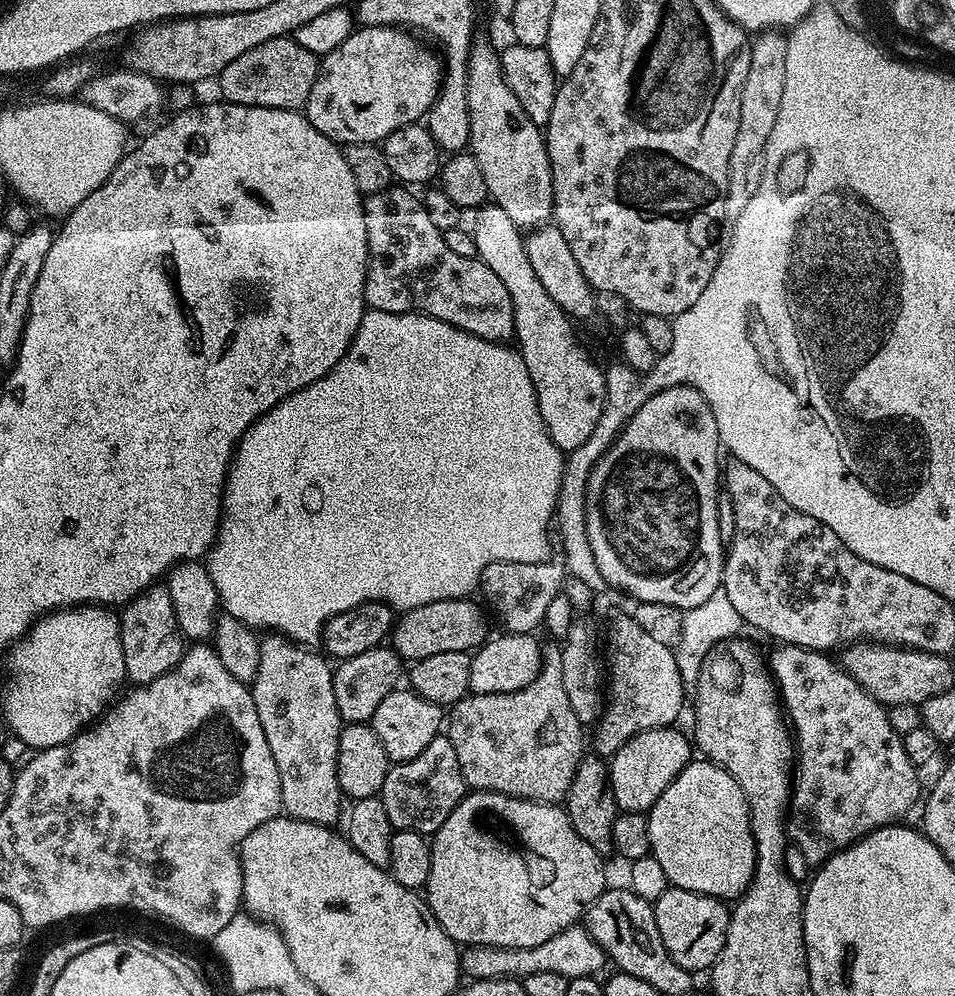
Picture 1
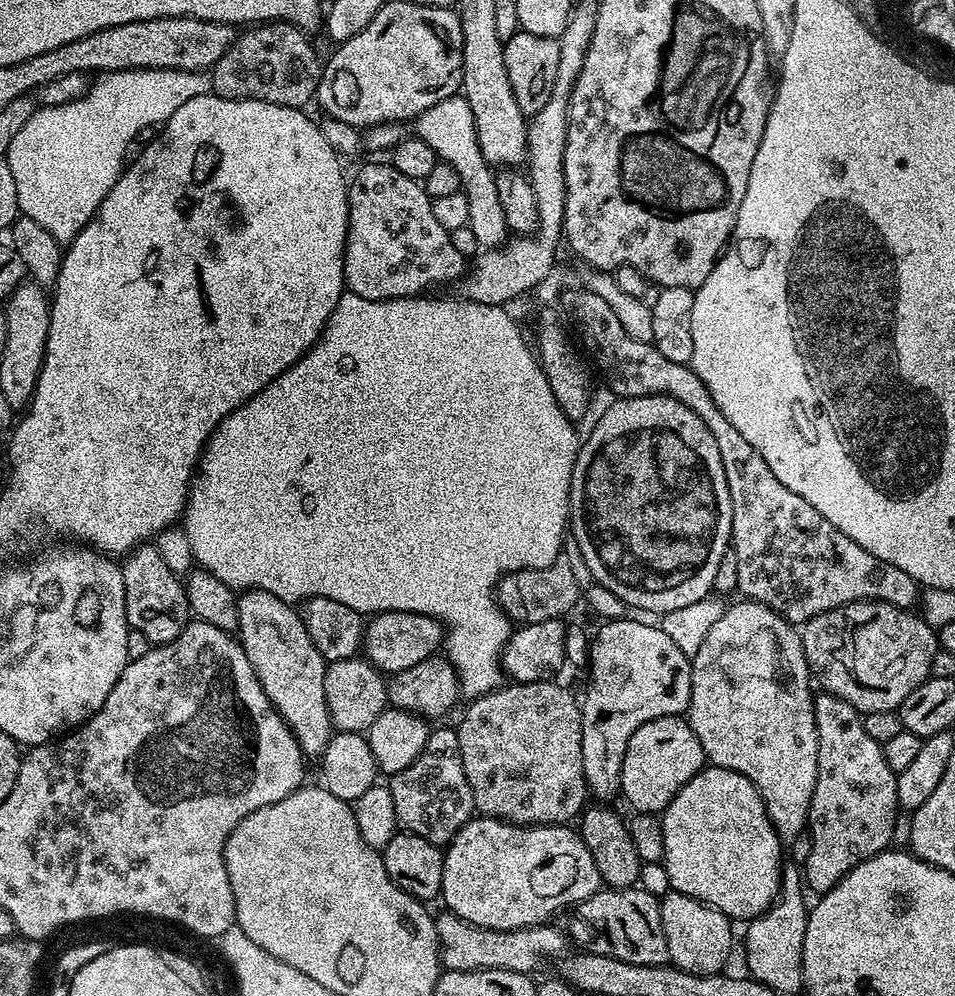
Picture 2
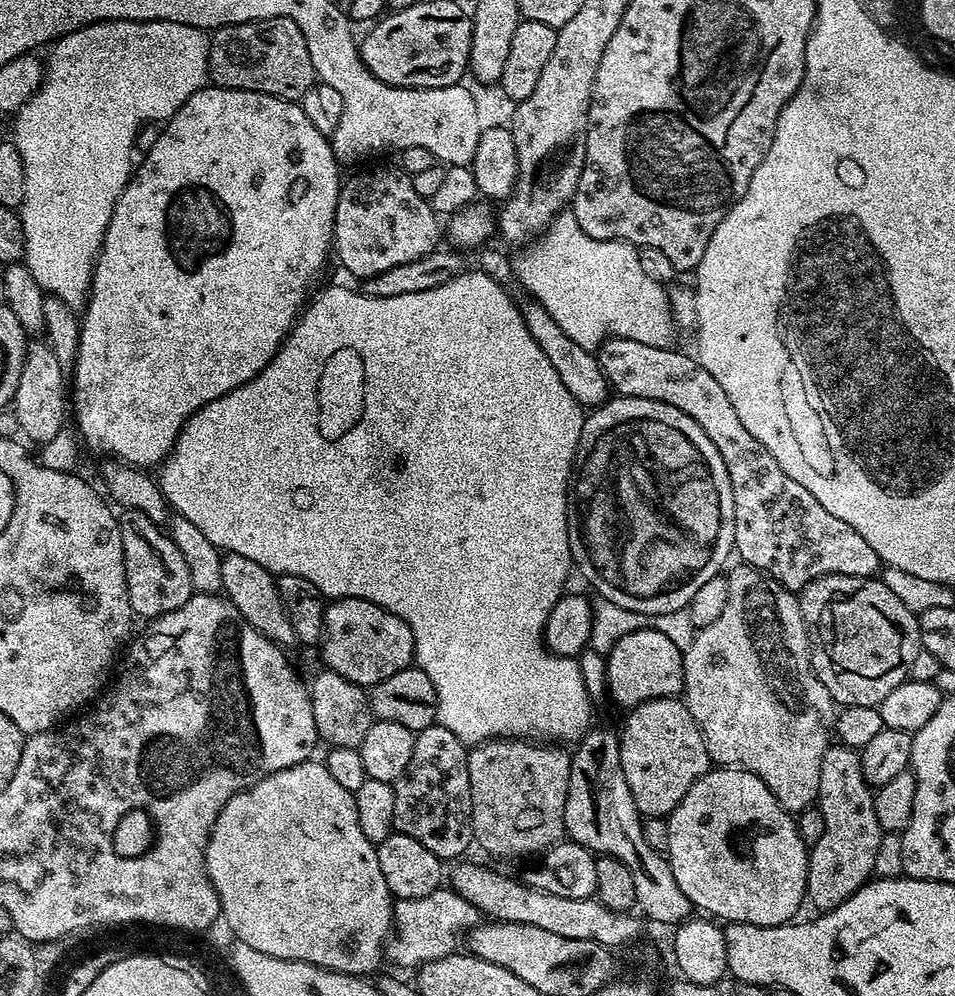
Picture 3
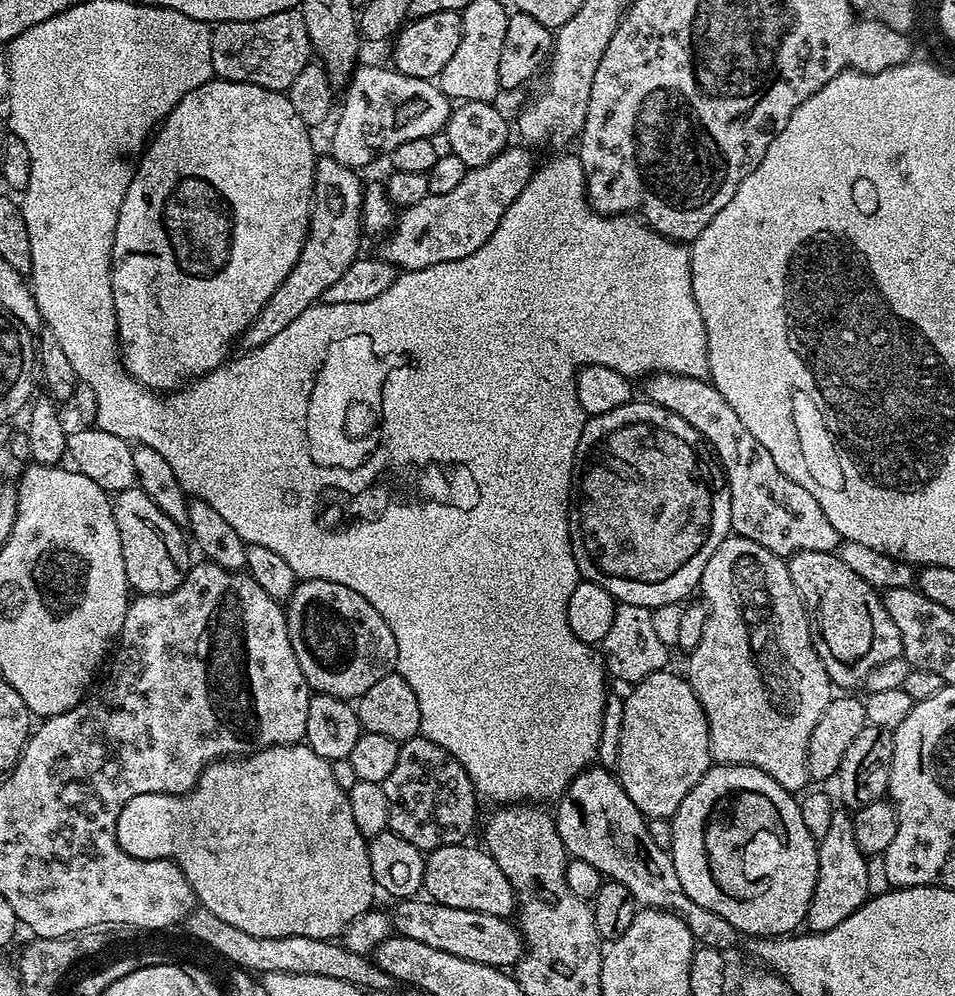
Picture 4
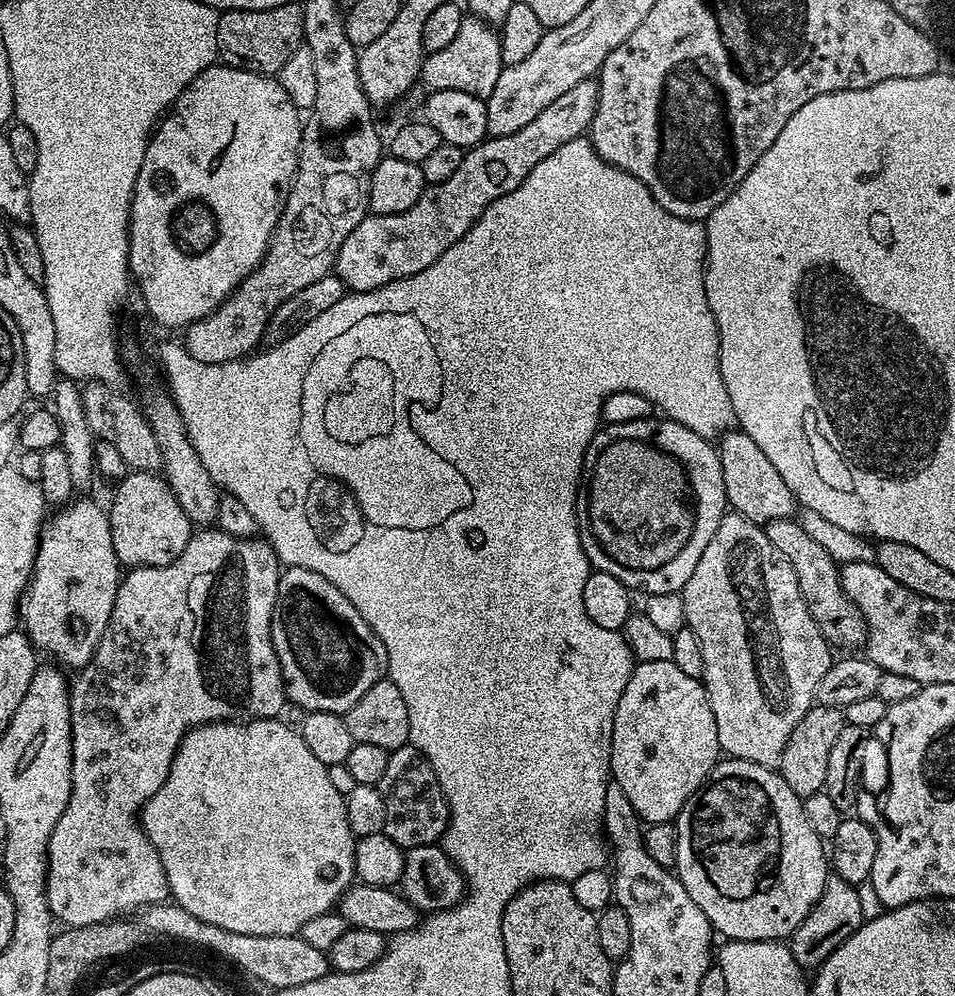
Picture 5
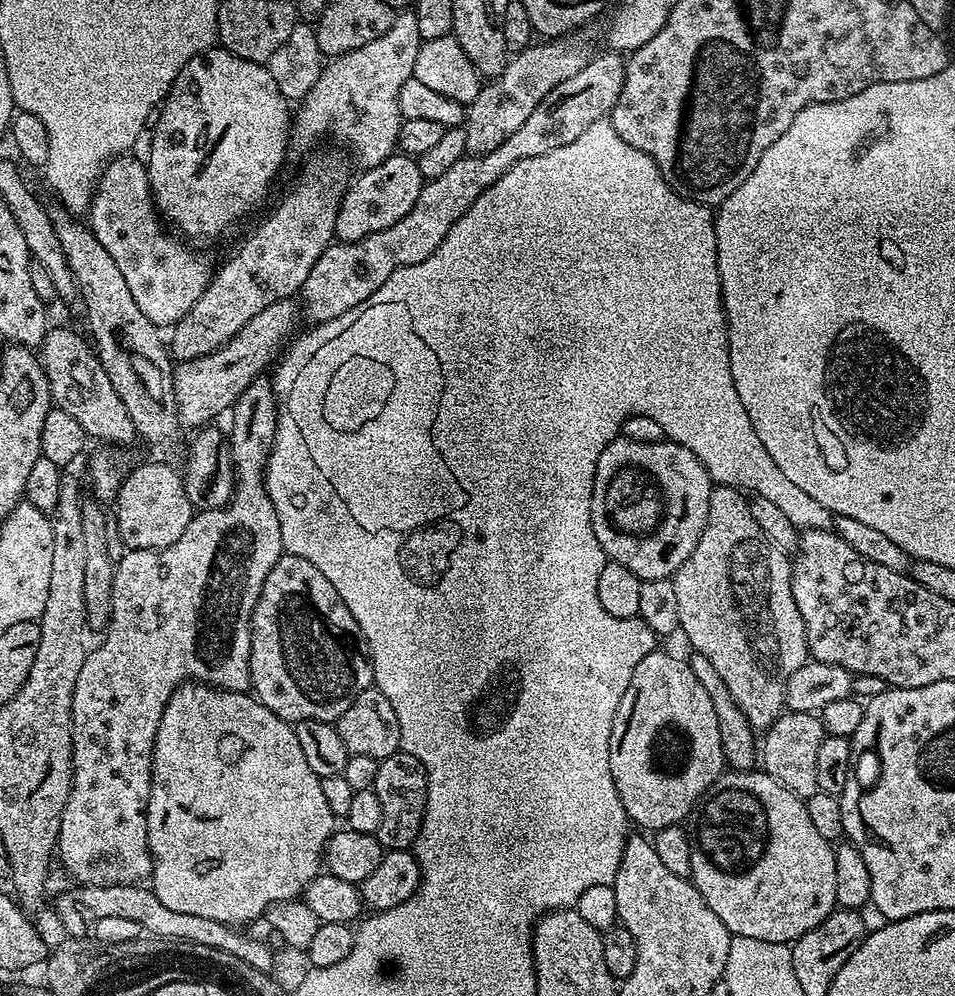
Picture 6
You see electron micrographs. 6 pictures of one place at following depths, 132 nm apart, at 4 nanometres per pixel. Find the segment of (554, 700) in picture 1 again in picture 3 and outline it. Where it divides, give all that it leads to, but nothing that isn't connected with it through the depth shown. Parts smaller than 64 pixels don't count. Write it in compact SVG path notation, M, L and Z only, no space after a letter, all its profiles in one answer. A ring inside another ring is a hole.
M488 740L485 744L477 744L468 748L468 773L470 774L470 806L472 807L472 839L475 847L489 852L492 856L509 856L516 860L519 856L536 856L553 848L565 839L564 811L566 810L566 790L570 786L570 766L572 757L560 746L545 746L540 742L509 742L507 740Z

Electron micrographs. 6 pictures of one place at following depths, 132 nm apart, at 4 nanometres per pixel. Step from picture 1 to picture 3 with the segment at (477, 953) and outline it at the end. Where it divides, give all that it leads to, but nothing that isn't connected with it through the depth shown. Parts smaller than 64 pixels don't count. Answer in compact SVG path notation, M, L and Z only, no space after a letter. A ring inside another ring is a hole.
M441 886L426 898L396 900L392 905L394 935L386 948L386 956L396 964L419 966L430 960L453 955L461 947L462 935L481 923L482 913L451 887Z

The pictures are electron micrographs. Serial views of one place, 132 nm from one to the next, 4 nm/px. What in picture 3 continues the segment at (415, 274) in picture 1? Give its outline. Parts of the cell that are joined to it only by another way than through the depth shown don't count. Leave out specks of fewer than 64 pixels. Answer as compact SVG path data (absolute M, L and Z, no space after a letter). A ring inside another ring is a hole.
M399 166L368 168L365 172L356 172L340 185L340 197L336 203L336 221L332 227L335 259L336 256L340 259L341 266L350 275L361 276L361 281L367 282L394 266L409 264L437 251L436 220L438 213L433 210L429 201L422 199L418 190L414 190L412 177L403 172Z

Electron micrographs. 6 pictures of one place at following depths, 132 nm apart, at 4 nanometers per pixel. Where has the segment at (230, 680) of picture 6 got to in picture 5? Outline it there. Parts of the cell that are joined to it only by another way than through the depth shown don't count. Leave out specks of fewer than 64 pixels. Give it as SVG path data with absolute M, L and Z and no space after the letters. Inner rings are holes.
M200 530L192 535L190 542L186 546L186 550L182 550L182 554L178 554L178 558L174 558L174 562L170 562L166 566L150 566L149 568L133 568L123 573L120 585L118 586L118 594L114 598L114 608L110 610L110 620L106 626L106 630L100 639L100 645L96 648L96 653L90 658L90 662L86 667L79 669L75 673L74 679L70 684L70 695L68 697L68 705L70 706L70 718L72 719L72 789L70 790L70 798L66 810L62 814L62 818L58 818L58 826L54 826L54 834L48 843L48 905L52 911L53 917L57 921L61 920L61 925L70 928L81 928L82 926L90 926L91 924L105 924L107 920L115 920L123 917L125 914L132 914L132 911L143 910L149 908L151 904L162 904L169 899L168 883L166 882L166 870L162 870L162 858L154 850L154 846L148 840L148 835L143 830L141 821L138 817L141 815L144 804L154 794L158 794L158 790L162 786L162 782L166 782L166 778L170 774L170 766L174 762L174 754L178 750L178 746L182 742L182 738L192 728L197 728L200 724L215 724L218 720L230 720L233 722L247 722L250 720L271 720L281 715L284 704L286 705L286 697L284 694L284 675L280 669L278 656L272 645L272 615L274 614L274 606L276 605L276 595L278 594L278 582L280 581L280 573L282 565L276 559L276 551L267 544L263 539L253 538L243 540L242 538L234 538L230 534L219 530Z

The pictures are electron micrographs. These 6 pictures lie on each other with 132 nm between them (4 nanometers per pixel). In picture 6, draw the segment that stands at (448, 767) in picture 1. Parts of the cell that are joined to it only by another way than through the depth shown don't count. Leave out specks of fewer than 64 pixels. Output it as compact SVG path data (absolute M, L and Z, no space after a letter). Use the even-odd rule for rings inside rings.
M403 750L390 754L390 758L380 761L372 789L378 794L378 803L382 806L382 823L374 833L380 847L393 852L411 849L420 833L428 801L428 783L422 762Z

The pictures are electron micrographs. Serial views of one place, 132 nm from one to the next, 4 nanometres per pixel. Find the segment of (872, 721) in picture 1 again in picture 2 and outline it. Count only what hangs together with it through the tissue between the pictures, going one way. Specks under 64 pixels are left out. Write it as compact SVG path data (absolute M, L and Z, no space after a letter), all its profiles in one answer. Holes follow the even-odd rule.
M820 694L815 697L816 741L818 742L818 778L814 798L810 802L806 834L812 840L810 858L802 866L807 887L816 894L829 892L854 866L866 858L877 856L892 844L894 822L898 815L899 794L896 789L897 773L890 770L881 744L866 734L861 713L850 702L837 696Z

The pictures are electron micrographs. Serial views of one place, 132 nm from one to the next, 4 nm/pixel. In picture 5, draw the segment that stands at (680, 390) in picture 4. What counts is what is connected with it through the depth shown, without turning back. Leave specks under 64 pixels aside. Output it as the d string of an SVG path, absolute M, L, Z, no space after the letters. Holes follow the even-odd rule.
M739 430L725 432L719 437L718 451L722 482L726 486L726 498L731 511L761 526L778 518L789 519L797 511L796 495L790 490L790 486L786 486L786 482L782 482L782 474L774 470L770 458L762 454L762 450L754 443L754 438L750 438L750 434Z

